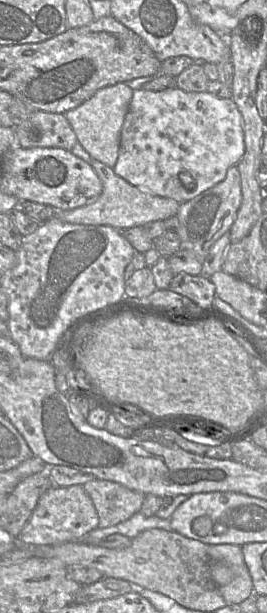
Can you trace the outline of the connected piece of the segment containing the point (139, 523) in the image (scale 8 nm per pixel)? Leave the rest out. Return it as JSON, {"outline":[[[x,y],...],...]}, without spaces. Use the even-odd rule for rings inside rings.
{"outline":[[[138,512],[126,521],[115,526],[97,528],[90,531],[89,538],[105,538],[113,534],[121,534],[133,539],[143,531],[153,528],[172,531],[170,519],[162,519],[157,516],[147,517],[141,512]]]}

